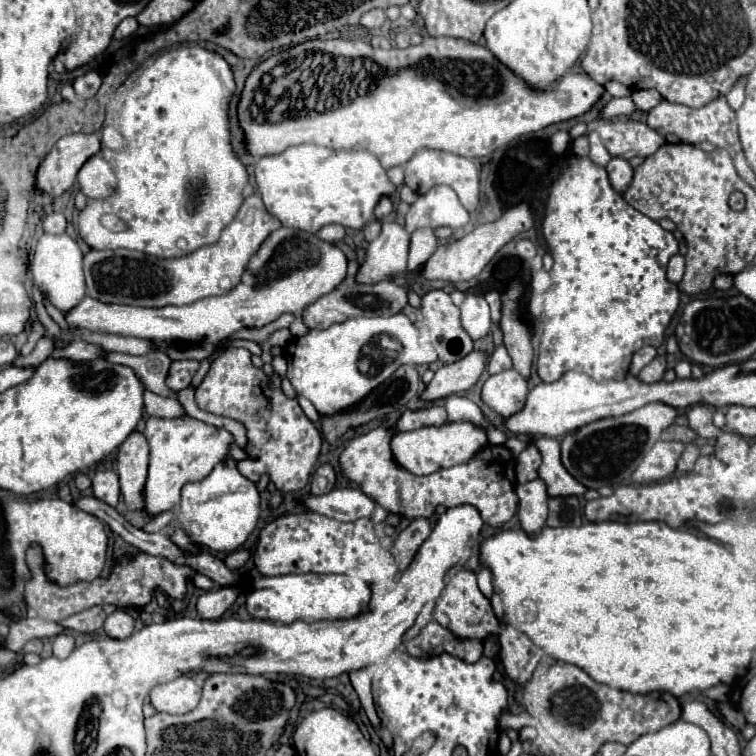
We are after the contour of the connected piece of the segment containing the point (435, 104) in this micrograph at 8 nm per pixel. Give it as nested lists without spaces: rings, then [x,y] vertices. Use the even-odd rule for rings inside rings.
[[[426,36],[422,44],[410,48],[374,48],[362,40],[306,40],[284,52],[278,52],[258,64],[246,80],[238,120],[246,134],[246,148],[252,156],[280,154],[286,146],[310,142],[336,150],[370,150],[382,166],[402,166],[418,150],[432,148],[458,154],[464,158],[488,156],[506,146],[510,140],[538,132],[550,124],[586,114],[604,94],[604,86],[586,74],[566,72],[550,90],[528,86],[508,66],[504,66],[486,46],[472,44],[462,38]],[[302,98],[338,98],[330,110],[316,112],[302,106]],[[266,112],[312,112],[312,116],[288,118],[276,122],[266,120]]]

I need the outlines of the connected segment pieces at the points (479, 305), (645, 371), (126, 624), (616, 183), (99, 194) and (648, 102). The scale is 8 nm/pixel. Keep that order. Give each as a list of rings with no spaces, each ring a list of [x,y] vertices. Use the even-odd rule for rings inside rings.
[[[468,294],[464,304],[460,306],[460,312],[462,312],[462,326],[472,340],[484,338],[490,332],[490,308],[484,296]]]
[[[656,356],[648,366],[642,368],[642,372],[638,374],[638,378],[640,378],[642,382],[648,382],[648,384],[650,384],[650,382],[662,380],[664,372],[666,372],[666,358],[664,358],[664,356]]]
[[[116,610],[116,612],[112,612],[112,614],[106,618],[104,630],[106,630],[106,634],[108,634],[110,638],[122,640],[122,638],[128,638],[128,636],[134,632],[134,620],[132,620],[132,616],[130,616],[128,612]]]
[[[612,158],[606,166],[606,172],[608,172],[608,180],[610,180],[612,188],[622,194],[628,188],[628,184],[632,182],[632,172],[634,170],[624,158]]]
[[[94,154],[84,162],[84,166],[78,172],[78,182],[80,190],[88,198],[106,198],[114,192],[116,186],[114,172],[100,154]]]
[[[634,90],[632,92],[632,100],[638,104],[640,110],[648,112],[650,108],[658,106],[664,98],[658,94],[658,90]]]

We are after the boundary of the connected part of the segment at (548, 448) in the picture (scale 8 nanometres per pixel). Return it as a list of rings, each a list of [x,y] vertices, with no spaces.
[[[536,438],[536,448],[542,454],[542,464],[538,474],[548,484],[550,496],[558,496],[558,494],[582,496],[586,492],[586,486],[582,486],[564,468],[560,460],[560,442],[556,438]]]

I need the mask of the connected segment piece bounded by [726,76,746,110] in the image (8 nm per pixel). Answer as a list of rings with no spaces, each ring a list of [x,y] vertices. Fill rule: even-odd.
[[[746,76],[744,78],[740,78],[736,84],[734,84],[734,88],[728,92],[728,102],[730,102],[730,106],[734,108],[734,110],[738,110],[740,106],[742,106],[742,102],[744,102],[744,88],[746,88]]]

